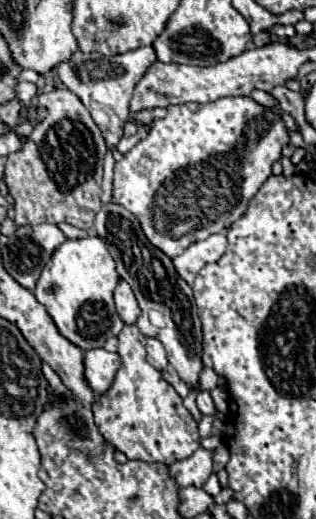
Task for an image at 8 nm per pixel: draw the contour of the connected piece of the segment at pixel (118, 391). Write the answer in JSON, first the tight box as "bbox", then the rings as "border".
{"bbox":[92,325,200,465],"border":[[[124,325],[118,335],[118,355],[122,365],[112,387],[92,403],[94,421],[102,437],[136,461],[170,465],[190,457],[200,447],[198,423],[182,405],[182,397],[174,387],[146,361],[146,337],[136,325]]]}

